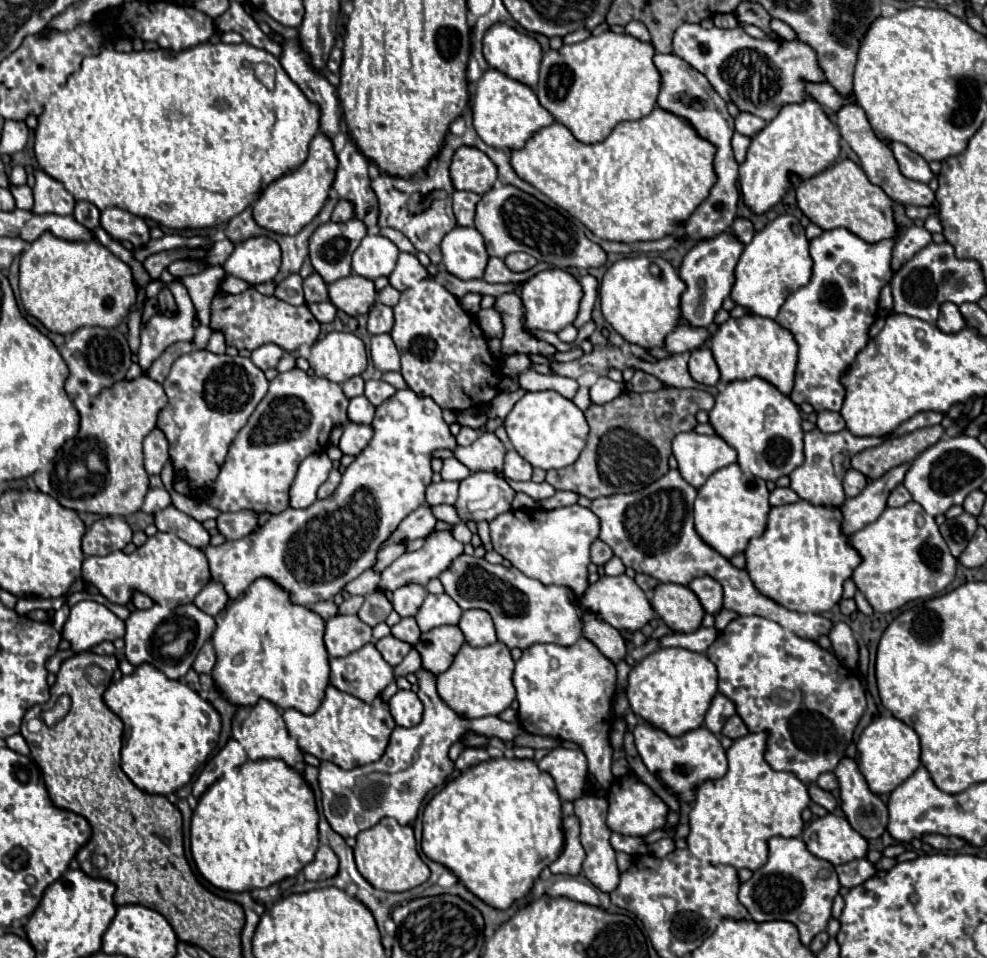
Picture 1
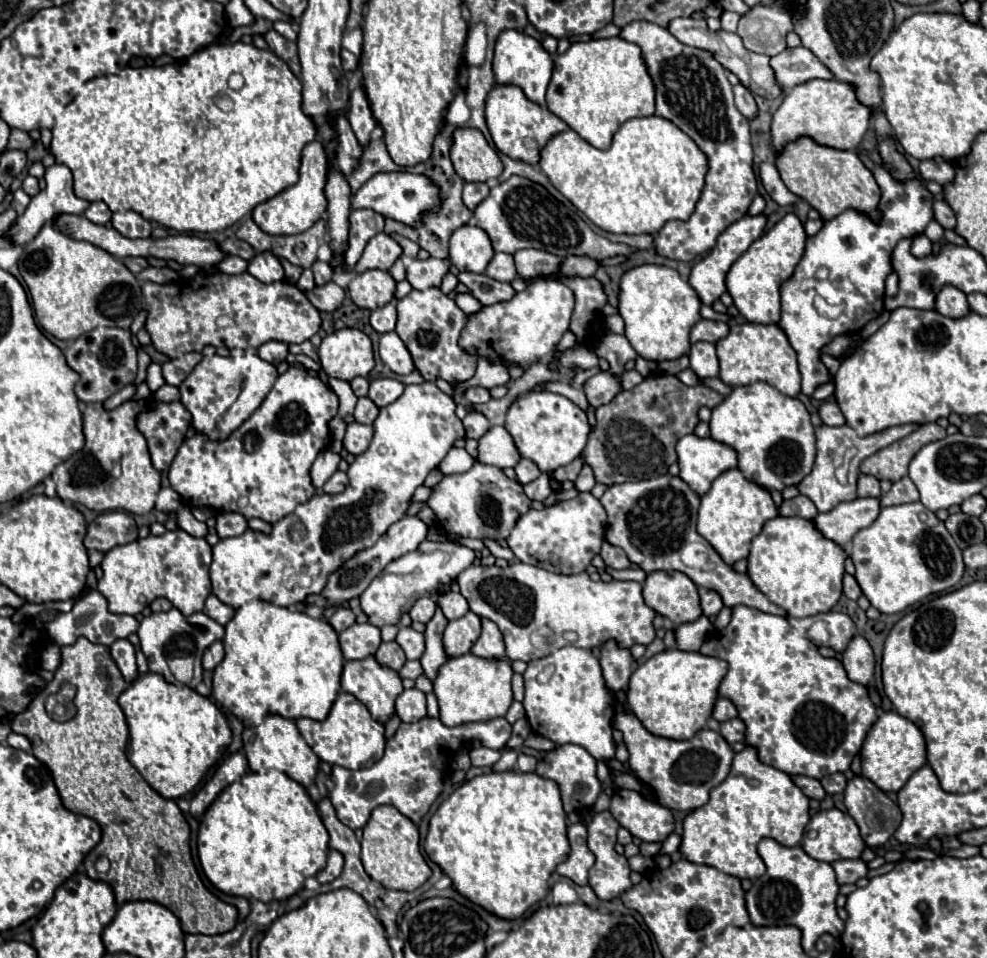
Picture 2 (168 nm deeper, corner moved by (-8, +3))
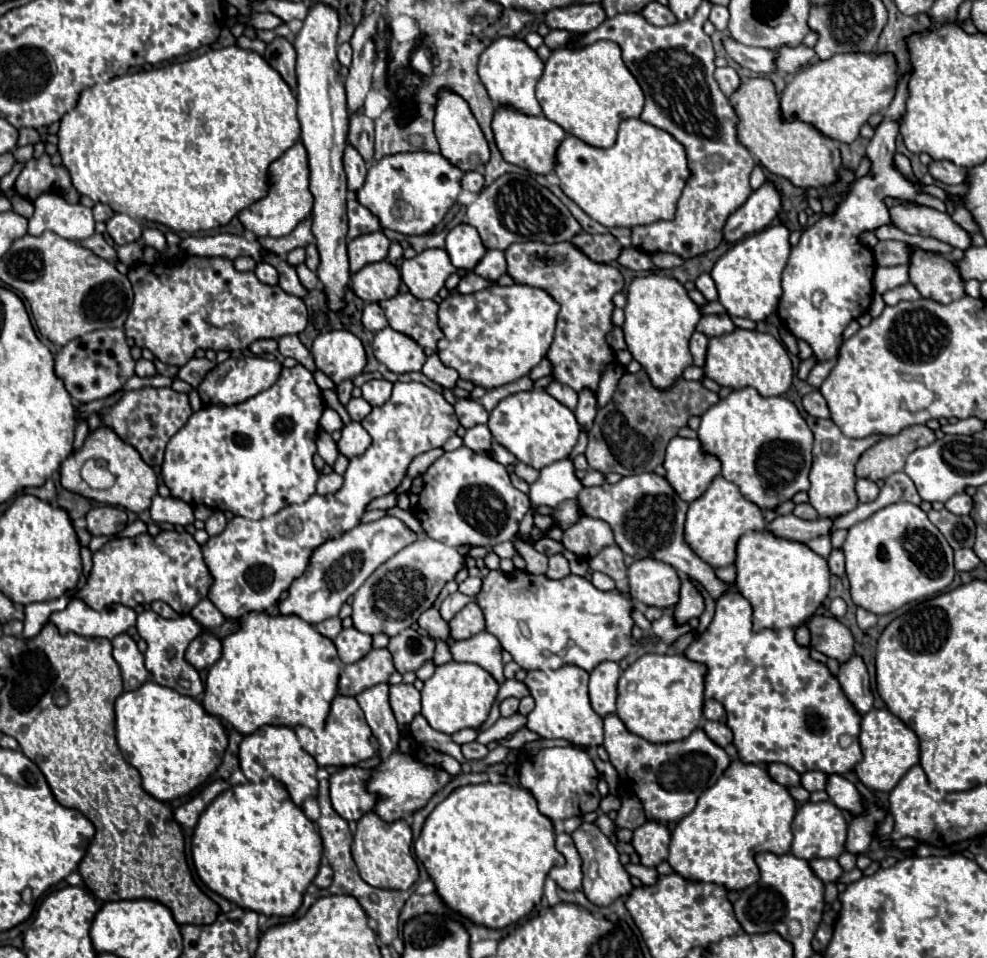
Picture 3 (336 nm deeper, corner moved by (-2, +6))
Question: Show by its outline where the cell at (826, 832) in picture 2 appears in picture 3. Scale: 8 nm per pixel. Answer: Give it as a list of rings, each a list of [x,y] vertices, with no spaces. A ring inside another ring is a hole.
[[[807,802],[801,810],[797,810],[791,832],[795,834],[795,842],[791,846],[791,852],[797,858],[813,860],[813,858],[839,858],[845,850],[847,840],[847,818],[845,814],[831,802]]]

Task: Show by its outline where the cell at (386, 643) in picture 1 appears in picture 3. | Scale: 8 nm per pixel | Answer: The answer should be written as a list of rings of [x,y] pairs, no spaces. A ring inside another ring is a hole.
[[[373,648],[365,658],[343,668],[339,678],[339,692],[353,696],[365,688],[371,688],[395,672],[393,656],[387,648]]]

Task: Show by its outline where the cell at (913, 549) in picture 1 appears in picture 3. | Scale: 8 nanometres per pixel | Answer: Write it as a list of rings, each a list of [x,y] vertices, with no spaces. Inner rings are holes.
[[[895,502],[849,528],[843,544],[851,598],[873,614],[889,614],[903,604],[941,592],[953,582],[953,548],[927,514],[911,502]]]

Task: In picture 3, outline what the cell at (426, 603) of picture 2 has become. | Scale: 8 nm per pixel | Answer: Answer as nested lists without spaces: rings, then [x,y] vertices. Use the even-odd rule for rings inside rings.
[[[431,606],[429,610],[421,612],[421,616],[417,618],[417,624],[429,632],[431,638],[443,638],[449,640],[449,626],[447,622],[443,622],[443,618],[439,616],[439,610],[435,606]]]

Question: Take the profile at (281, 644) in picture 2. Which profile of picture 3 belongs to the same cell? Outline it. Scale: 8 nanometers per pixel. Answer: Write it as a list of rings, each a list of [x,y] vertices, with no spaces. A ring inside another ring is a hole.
[[[249,612],[241,616],[237,624],[239,628],[221,640],[223,654],[209,668],[203,708],[209,714],[233,724],[241,734],[251,734],[265,724],[289,728],[303,724],[311,730],[321,730],[329,714],[331,700],[337,694],[337,680],[341,674],[341,660],[335,644],[323,634],[317,634],[315,626],[299,616],[271,616],[269,612]]]

